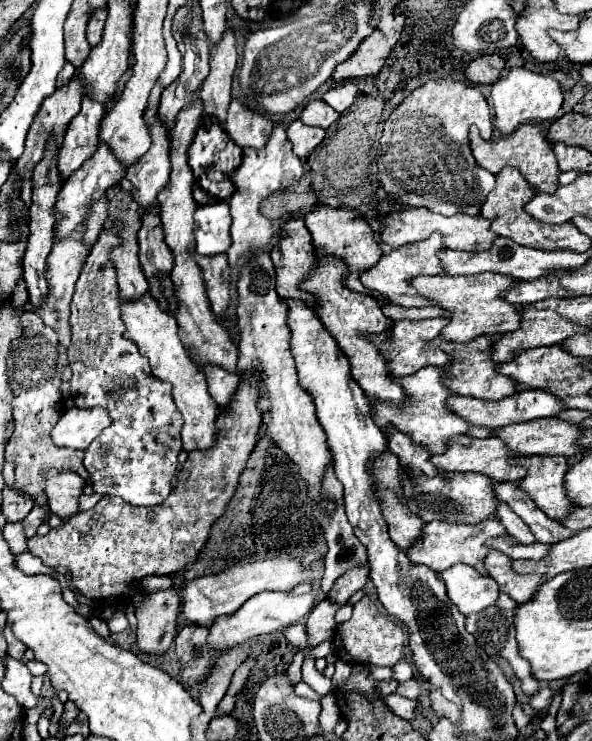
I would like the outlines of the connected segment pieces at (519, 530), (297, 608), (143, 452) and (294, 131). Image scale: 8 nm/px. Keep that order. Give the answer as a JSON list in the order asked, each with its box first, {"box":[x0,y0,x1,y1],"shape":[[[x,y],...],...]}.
[{"box":[496,500,534,544],"shape":[[[498,500],[496,514],[498,514],[498,520],[504,524],[504,528],[508,530],[508,534],[514,536],[520,544],[534,542],[534,536],[532,536],[532,532],[528,530],[528,526],[512,512],[512,508],[510,508],[506,502],[500,502],[500,500]]]},{"box":[208,592,314,648],"shape":[[[292,592],[256,594],[248,602],[244,602],[244,606],[236,614],[232,614],[228,618],[218,618],[214,622],[214,626],[210,628],[208,644],[214,648],[232,648],[232,646],[238,646],[250,638],[256,638],[262,634],[272,634],[278,630],[286,630],[288,626],[296,624],[300,618],[310,614],[312,608],[314,608],[314,596],[312,594],[300,594],[300,596],[296,596]]]},{"box":[68,220,182,506],"shape":[[[118,220],[102,230],[76,282],[70,316],[72,344],[68,346],[72,364],[70,398],[76,408],[100,406],[112,418],[112,424],[102,430],[84,456],[92,490],[102,496],[120,496],[132,506],[156,506],[172,490],[170,482],[182,450],[182,416],[172,400],[172,386],[160,382],[152,374],[148,360],[138,354],[138,346],[124,338],[116,266],[110,258],[110,252],[120,246],[120,230]]]},{"box":[286,120,324,158],"shape":[[[294,120],[286,132],[288,132],[288,140],[294,144],[294,154],[300,158],[308,156],[324,140],[322,128],[306,126],[300,120]]]}]

